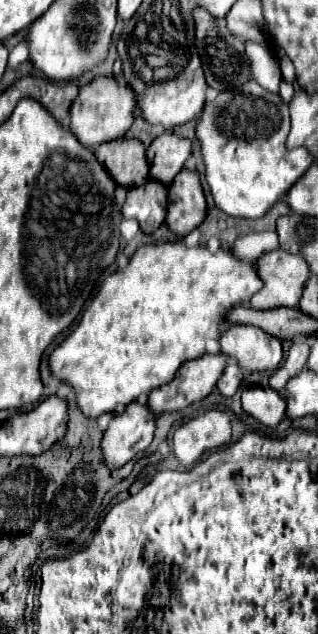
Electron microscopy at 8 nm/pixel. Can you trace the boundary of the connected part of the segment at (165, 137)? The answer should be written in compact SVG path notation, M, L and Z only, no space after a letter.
M163 132L147 148L149 158L149 178L169 186L177 172L183 168L191 154L191 142L185 138L175 138L173 132Z

